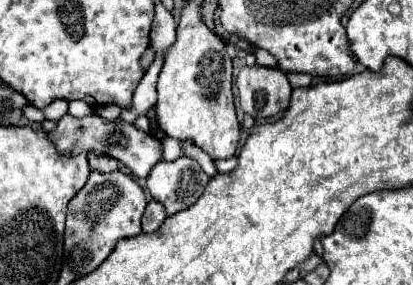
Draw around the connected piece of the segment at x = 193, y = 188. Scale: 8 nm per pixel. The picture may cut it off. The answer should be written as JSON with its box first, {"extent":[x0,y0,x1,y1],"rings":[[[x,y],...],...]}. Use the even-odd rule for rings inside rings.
{"extent":[146,156,208,216],"rings":[[[180,156],[174,162],[160,160],[146,178],[146,188],[152,198],[160,202],[168,216],[190,208],[202,196],[208,184],[206,172],[192,158]],[[200,184],[200,186],[198,186]]]}

